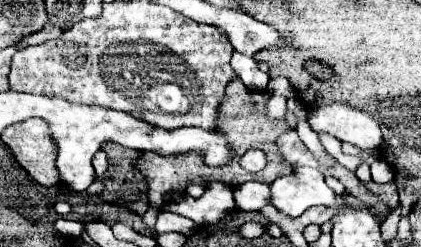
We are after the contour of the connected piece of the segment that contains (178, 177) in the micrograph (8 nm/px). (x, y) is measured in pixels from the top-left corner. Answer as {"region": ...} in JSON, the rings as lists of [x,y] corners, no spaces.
{"region":[[[141,152],[137,170],[149,182],[149,204],[161,208],[161,194],[169,190],[185,190],[191,182],[201,182],[203,176],[211,176],[211,168],[203,164],[201,152],[187,152],[175,156],[161,156],[153,152]]]}

